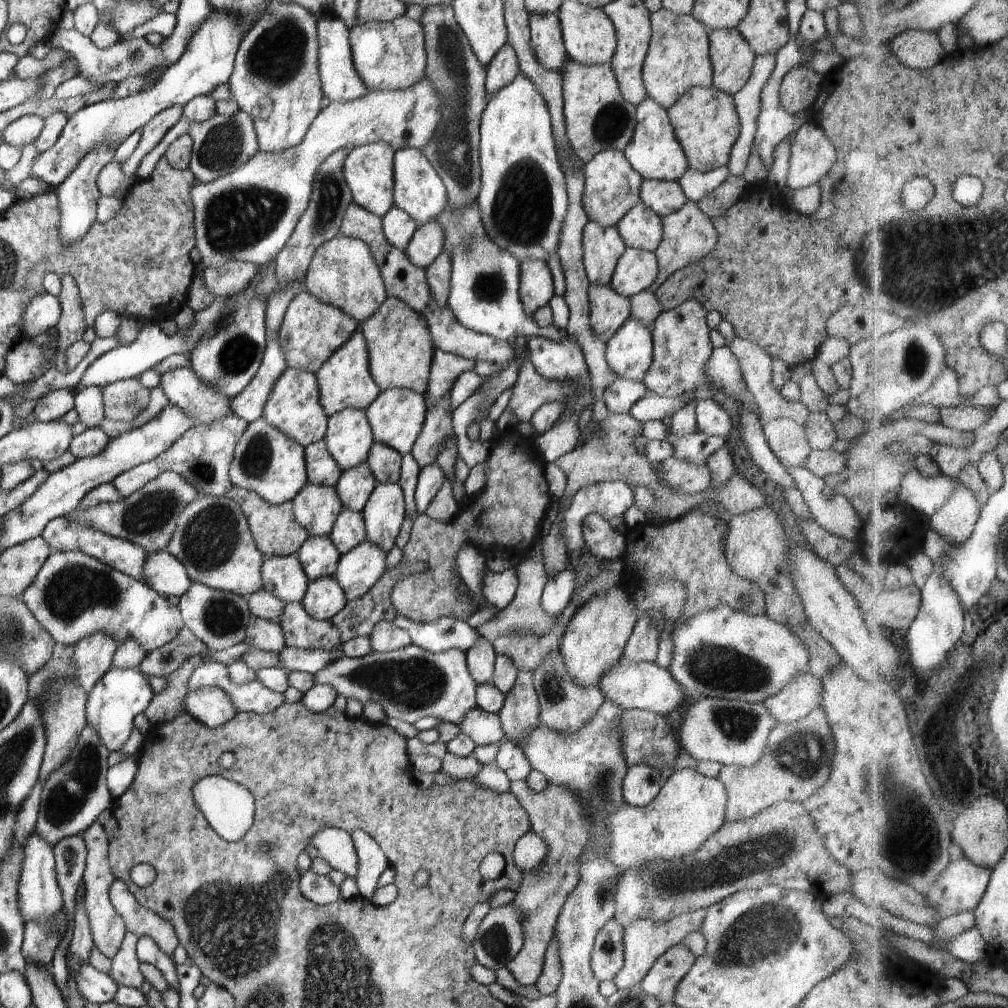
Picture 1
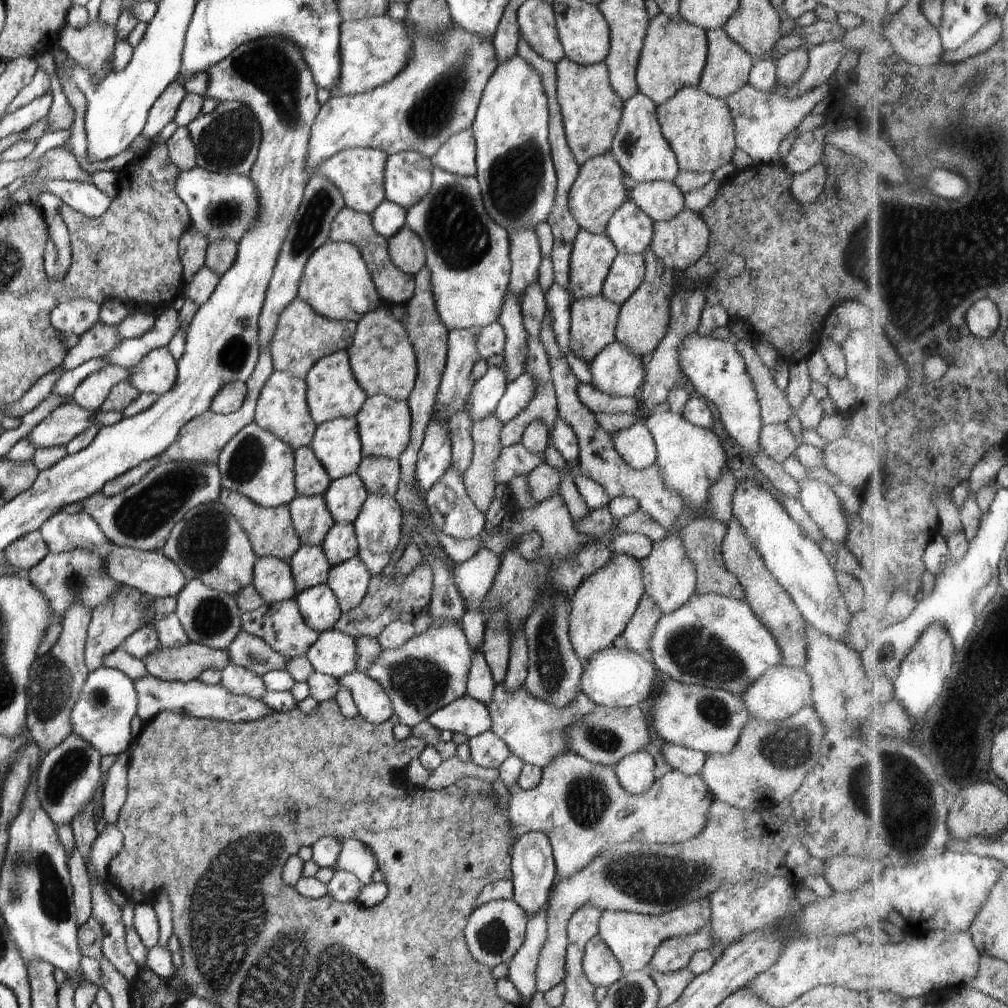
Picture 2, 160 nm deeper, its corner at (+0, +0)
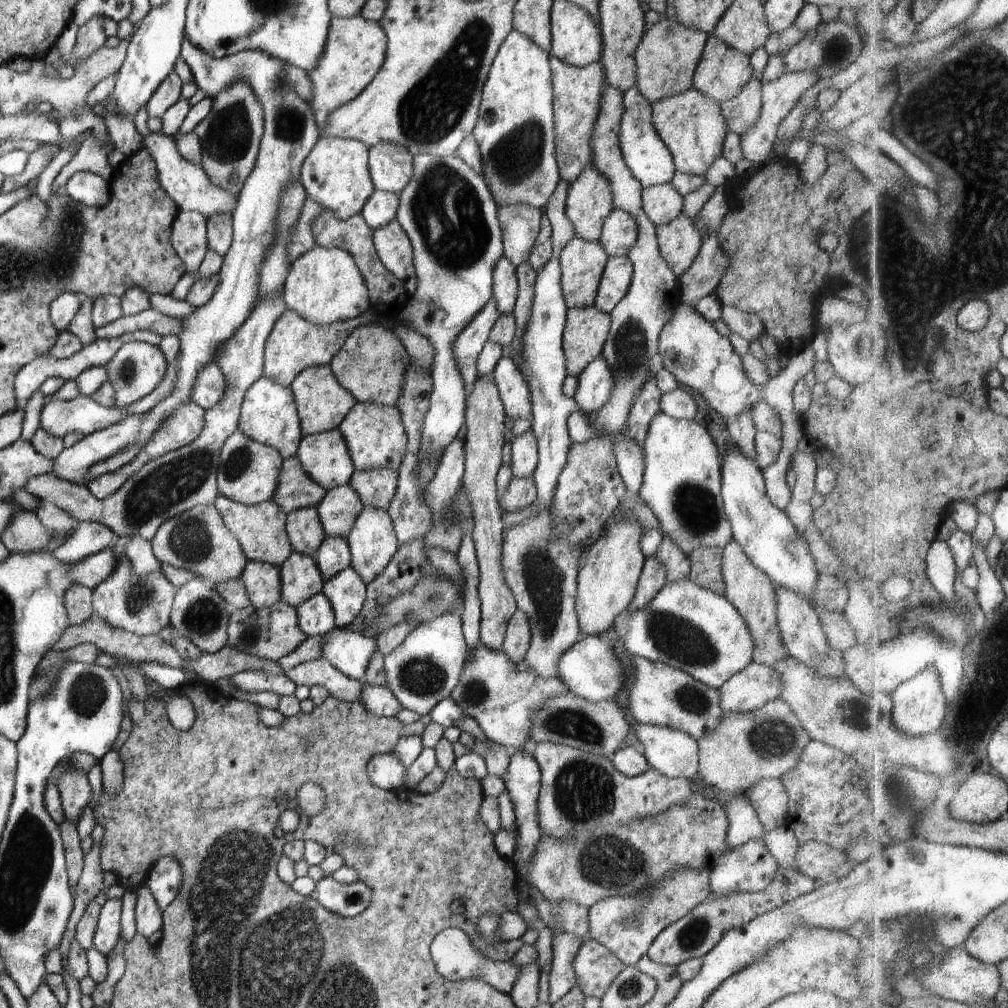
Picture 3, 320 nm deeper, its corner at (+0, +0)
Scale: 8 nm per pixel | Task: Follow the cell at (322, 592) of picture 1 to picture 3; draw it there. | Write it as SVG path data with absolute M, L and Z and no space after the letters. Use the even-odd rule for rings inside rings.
M316 593L297 606L300 630L307 636L327 635L336 628L332 605L324 593Z

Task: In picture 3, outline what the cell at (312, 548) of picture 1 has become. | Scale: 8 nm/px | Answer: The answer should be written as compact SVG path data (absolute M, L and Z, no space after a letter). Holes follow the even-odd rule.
M293 552L284 561L284 564L281 564L279 575L281 600L293 607L300 606L300 604L306 602L311 596L320 593L324 584L314 558L300 553Z

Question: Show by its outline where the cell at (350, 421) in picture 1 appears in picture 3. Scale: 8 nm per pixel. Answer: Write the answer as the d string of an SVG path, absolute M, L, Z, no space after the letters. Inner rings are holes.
M338 428L305 436L295 456L309 478L326 490L346 485L355 471Z

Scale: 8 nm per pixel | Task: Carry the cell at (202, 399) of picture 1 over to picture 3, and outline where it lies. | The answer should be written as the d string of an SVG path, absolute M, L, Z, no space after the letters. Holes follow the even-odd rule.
M132 341L124 343L114 356L104 366L107 380L115 390L116 407L121 409L128 404L138 402L144 396L148 396L154 388L162 382L168 368L168 362L164 358L160 347L143 343L140 341Z

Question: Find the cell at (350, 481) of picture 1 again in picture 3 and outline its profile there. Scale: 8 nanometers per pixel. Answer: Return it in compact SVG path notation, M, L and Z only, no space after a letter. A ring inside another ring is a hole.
M348 484L328 489L317 506L326 536L344 538L350 534L363 509L359 496Z

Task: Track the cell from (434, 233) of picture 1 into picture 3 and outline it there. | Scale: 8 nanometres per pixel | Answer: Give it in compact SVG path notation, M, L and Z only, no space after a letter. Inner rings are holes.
M391 220L385 227L373 230L373 241L382 264L404 283L410 298L417 289L413 248L404 229Z

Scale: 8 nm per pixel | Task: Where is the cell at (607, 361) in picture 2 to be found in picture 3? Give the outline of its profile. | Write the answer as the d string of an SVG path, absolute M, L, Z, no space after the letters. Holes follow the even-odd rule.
M602 356L593 360L578 376L573 399L584 416L595 413L610 398L613 378Z

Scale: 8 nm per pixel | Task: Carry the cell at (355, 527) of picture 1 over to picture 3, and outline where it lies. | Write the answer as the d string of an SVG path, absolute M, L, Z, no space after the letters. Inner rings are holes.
M326 536L314 557L324 582L350 567L351 552L344 537Z

